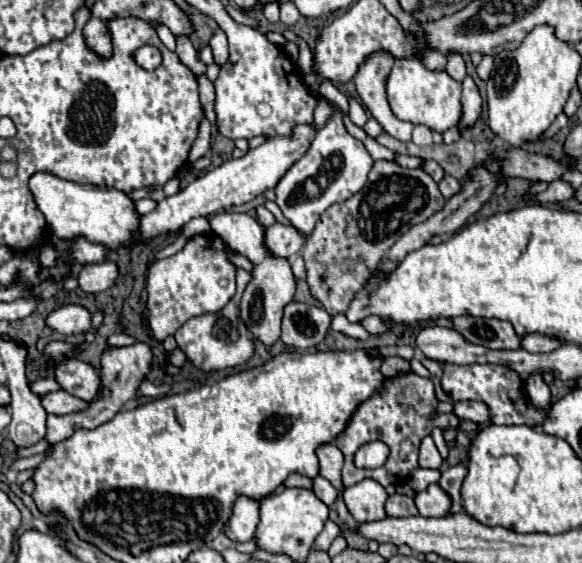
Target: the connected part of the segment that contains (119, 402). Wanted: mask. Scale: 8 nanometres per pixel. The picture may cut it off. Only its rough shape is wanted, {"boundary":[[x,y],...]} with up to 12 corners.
{"boundary":[[147,342],[109,348],[99,374],[103,390],[89,408],[49,414],[45,440],[109,422],[141,396],[153,352]]}

